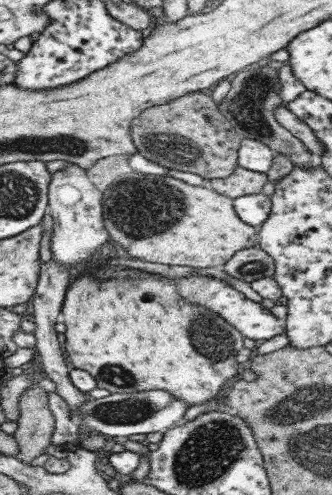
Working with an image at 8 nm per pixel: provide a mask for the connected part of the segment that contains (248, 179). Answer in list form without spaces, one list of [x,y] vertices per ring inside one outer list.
[[[237,165],[228,177],[208,181],[207,187],[223,197],[234,200],[260,193],[266,181],[265,174],[249,171]]]

